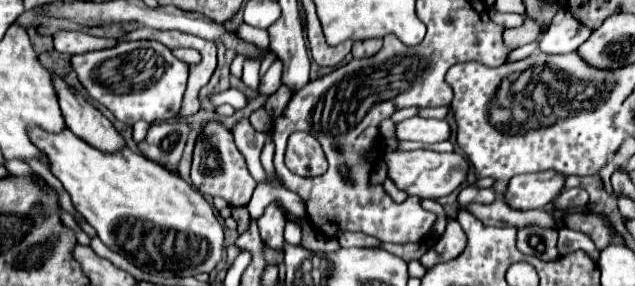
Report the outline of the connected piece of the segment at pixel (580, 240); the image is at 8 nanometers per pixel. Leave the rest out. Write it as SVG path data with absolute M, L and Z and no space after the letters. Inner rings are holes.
M560 227L560 241L558 241L558 253L570 253L576 249L584 249L586 253L592 253L592 257L598 257L594 241L590 239L590 235L582 233L582 231L572 231L568 227Z

